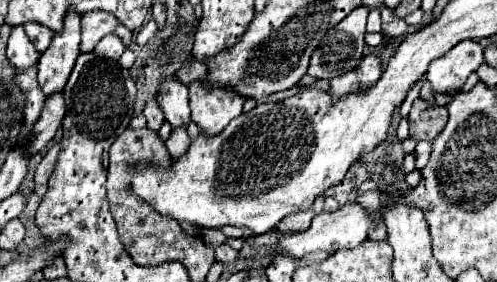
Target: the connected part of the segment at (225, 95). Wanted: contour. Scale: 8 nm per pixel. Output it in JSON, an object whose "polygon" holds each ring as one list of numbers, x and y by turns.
{"polygon":[[199,81,189,83,191,95,191,119,197,123,205,137,215,137,221,133,231,119,241,115,243,97,235,91,215,91,207,93]]}

